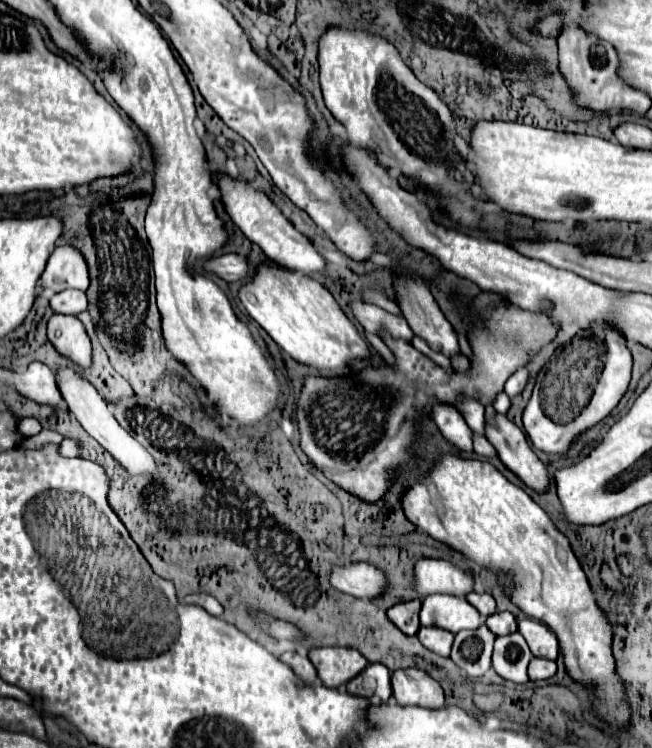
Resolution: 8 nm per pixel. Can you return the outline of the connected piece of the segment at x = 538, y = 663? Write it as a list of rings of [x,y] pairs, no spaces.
[[[534,657],[528,665],[528,677],[530,681],[540,681],[540,679],[550,679],[556,673],[556,663],[554,661],[546,661],[540,657]]]

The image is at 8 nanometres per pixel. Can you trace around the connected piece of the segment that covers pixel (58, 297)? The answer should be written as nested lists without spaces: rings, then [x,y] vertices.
[[[66,289],[66,291],[56,293],[56,295],[50,299],[50,305],[52,305],[52,309],[54,309],[56,313],[78,315],[78,313],[86,311],[88,299],[86,299],[86,293],[84,293],[84,291]]]

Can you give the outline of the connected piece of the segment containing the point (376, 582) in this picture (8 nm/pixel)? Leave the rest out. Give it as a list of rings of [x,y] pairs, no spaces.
[[[348,563],[344,567],[334,567],[330,575],[332,587],[358,599],[376,599],[384,595],[388,587],[388,577],[382,569],[370,563]]]

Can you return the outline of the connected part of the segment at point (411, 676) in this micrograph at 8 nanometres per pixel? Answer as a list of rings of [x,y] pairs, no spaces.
[[[398,669],[392,673],[392,695],[398,705],[438,709],[444,705],[444,691],[422,669]]]

